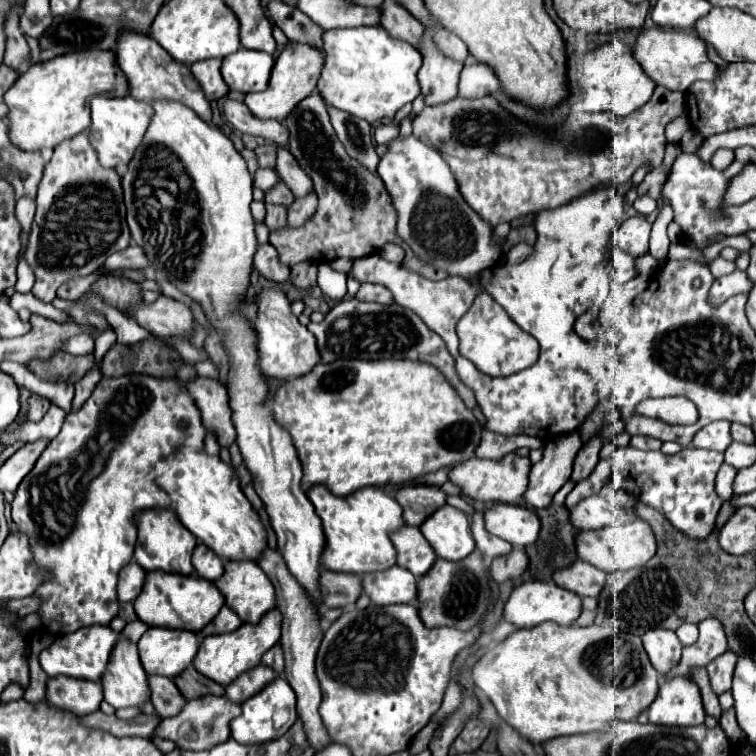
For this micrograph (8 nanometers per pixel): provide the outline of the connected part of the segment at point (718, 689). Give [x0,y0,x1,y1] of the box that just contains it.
[708,652,738,694]

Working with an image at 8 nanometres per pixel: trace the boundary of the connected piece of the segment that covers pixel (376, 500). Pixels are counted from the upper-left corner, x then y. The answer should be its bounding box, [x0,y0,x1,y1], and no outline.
[308,486,404,574]

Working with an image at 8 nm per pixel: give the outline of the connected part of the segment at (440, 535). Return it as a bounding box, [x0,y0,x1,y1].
[420,504,476,560]

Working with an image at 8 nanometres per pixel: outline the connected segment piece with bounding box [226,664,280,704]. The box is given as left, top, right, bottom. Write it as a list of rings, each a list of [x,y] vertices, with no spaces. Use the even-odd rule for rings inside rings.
[[[258,664],[256,668],[240,674],[230,686],[226,686],[226,696],[232,702],[244,702],[252,698],[256,692],[260,692],[266,684],[276,680],[280,674],[276,674],[274,668],[268,668],[266,664]]]

